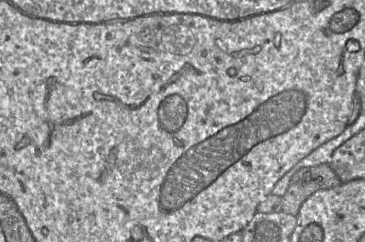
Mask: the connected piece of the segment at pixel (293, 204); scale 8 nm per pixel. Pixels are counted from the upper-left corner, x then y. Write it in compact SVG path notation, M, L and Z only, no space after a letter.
M330 164L302 168L293 175L282 197L282 211L297 216L302 203L313 193L341 183Z

